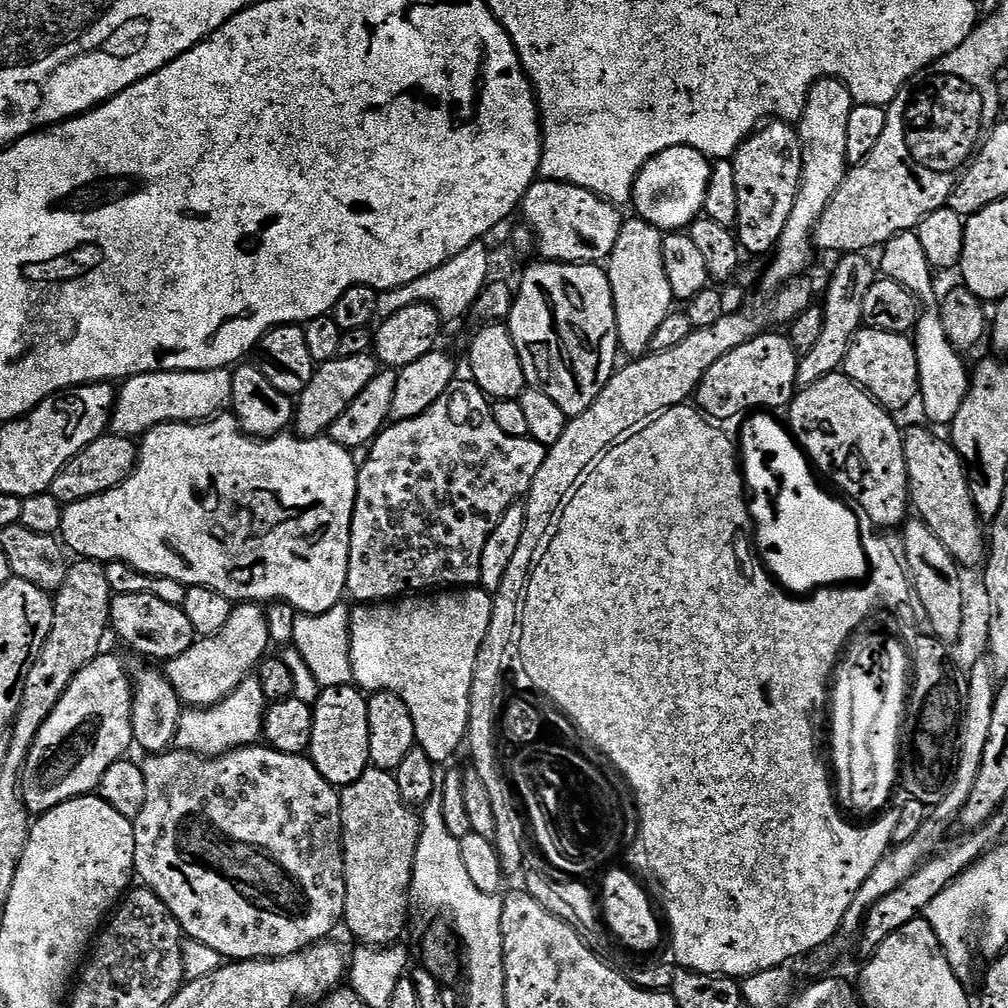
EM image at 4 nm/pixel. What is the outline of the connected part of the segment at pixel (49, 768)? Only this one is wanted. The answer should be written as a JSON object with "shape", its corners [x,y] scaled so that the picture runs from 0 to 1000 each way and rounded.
{"shape":[[[100,649],[92,655],[65,681],[65,688],[58,692],[58,700],[42,716],[42,724],[34,734],[34,740],[28,749],[28,755],[21,771],[20,785],[24,788],[24,798],[29,807],[43,808],[54,800],[75,790],[86,790],[94,787],[101,776],[101,768],[113,760],[113,756],[124,753],[128,749],[127,741],[132,741],[131,732],[131,685],[132,672],[127,671],[123,659],[115,651]]]}

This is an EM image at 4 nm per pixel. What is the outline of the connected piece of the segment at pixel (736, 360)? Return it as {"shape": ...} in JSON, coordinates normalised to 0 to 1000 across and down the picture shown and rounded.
{"shape":[[[766,327],[756,333],[748,334],[744,339],[724,347],[704,367],[698,369],[694,384],[688,393],[697,398],[698,405],[710,413],[723,413],[735,405],[746,401],[766,401],[772,407],[778,407],[786,400],[790,392],[790,362],[792,350],[781,332]]]}

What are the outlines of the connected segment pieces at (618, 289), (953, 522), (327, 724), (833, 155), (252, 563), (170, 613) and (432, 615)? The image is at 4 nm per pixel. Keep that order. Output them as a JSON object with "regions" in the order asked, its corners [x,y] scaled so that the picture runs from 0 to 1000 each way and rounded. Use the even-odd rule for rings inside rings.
{"regions":[[[[634,216],[620,217],[613,232],[613,240],[609,240],[609,248],[601,259],[603,279],[609,296],[613,345],[628,355],[634,355],[646,346],[654,321],[661,316],[661,312],[669,308],[661,264],[657,264],[658,239],[655,227],[645,220]]],[[[905,425],[897,429],[904,503],[908,511],[917,516],[927,530],[931,530],[931,538],[942,546],[949,560],[957,564],[971,564],[978,556],[978,524],[962,490],[960,465],[956,463],[956,455],[948,448],[947,442],[938,434],[936,437],[928,433],[924,429],[926,426],[921,425]]],[[[352,678],[343,681],[327,681],[320,684],[312,694],[312,728],[308,753],[310,759],[323,772],[340,784],[344,778],[355,776],[367,761],[367,712],[365,690]]],[[[824,77],[813,79],[800,97],[800,109],[792,120],[794,139],[798,142],[792,196],[788,196],[788,208],[784,208],[780,228],[776,228],[774,239],[761,259],[762,267],[756,270],[756,282],[758,278],[759,284],[765,288],[781,283],[783,278],[797,275],[801,271],[798,269],[806,262],[812,220],[819,204],[823,204],[827,192],[831,192],[831,185],[835,185],[841,176],[843,164],[839,157],[839,128],[846,106],[847,100],[840,85],[834,79]]],[[[219,411],[209,417],[189,421],[158,421],[143,430],[138,438],[137,459],[129,474],[125,474],[125,478],[121,478],[113,486],[66,501],[59,531],[72,549],[76,548],[76,553],[84,556],[120,556],[146,571],[158,571],[160,575],[176,575],[178,579],[191,583],[204,581],[208,585],[216,585],[216,589],[231,597],[252,599],[282,595],[292,601],[295,608],[304,611],[319,609],[342,594],[345,582],[347,530],[355,471],[355,460],[354,457],[349,457],[349,452],[350,449],[346,445],[335,442],[328,435],[304,437],[293,431],[279,431],[266,437],[256,437],[253,433],[246,433],[241,429],[238,420],[229,411]]],[[[115,589],[112,590],[109,609],[107,610],[110,626],[123,639],[128,639],[141,651],[148,651],[148,656],[166,657],[176,655],[196,632],[185,613],[182,602],[178,599],[161,597],[161,593],[153,593],[153,589]]],[[[456,581],[451,585],[437,585],[434,591],[429,589],[405,589],[388,597],[361,597],[348,604],[347,613],[347,657],[349,658],[350,676],[362,688],[390,687],[403,696],[407,704],[407,712],[411,712],[413,737],[423,747],[430,758],[443,759],[444,753],[461,737],[464,729],[464,709],[466,708],[466,677],[470,673],[470,657],[474,657],[474,645],[478,641],[478,633],[482,633],[482,625],[486,625],[486,609],[488,608],[488,591],[475,581]]]]}

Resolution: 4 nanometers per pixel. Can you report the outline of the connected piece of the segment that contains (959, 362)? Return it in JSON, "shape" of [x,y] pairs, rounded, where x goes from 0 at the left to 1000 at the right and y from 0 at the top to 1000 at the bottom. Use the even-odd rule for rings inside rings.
{"shape":[[[914,309],[913,317],[907,326],[907,340],[911,351],[911,371],[913,372],[912,400],[917,400],[917,409],[926,417],[924,418],[926,422],[943,422],[950,407],[954,407],[954,399],[962,384],[961,362],[956,362],[957,354],[942,339],[932,309]]]}

